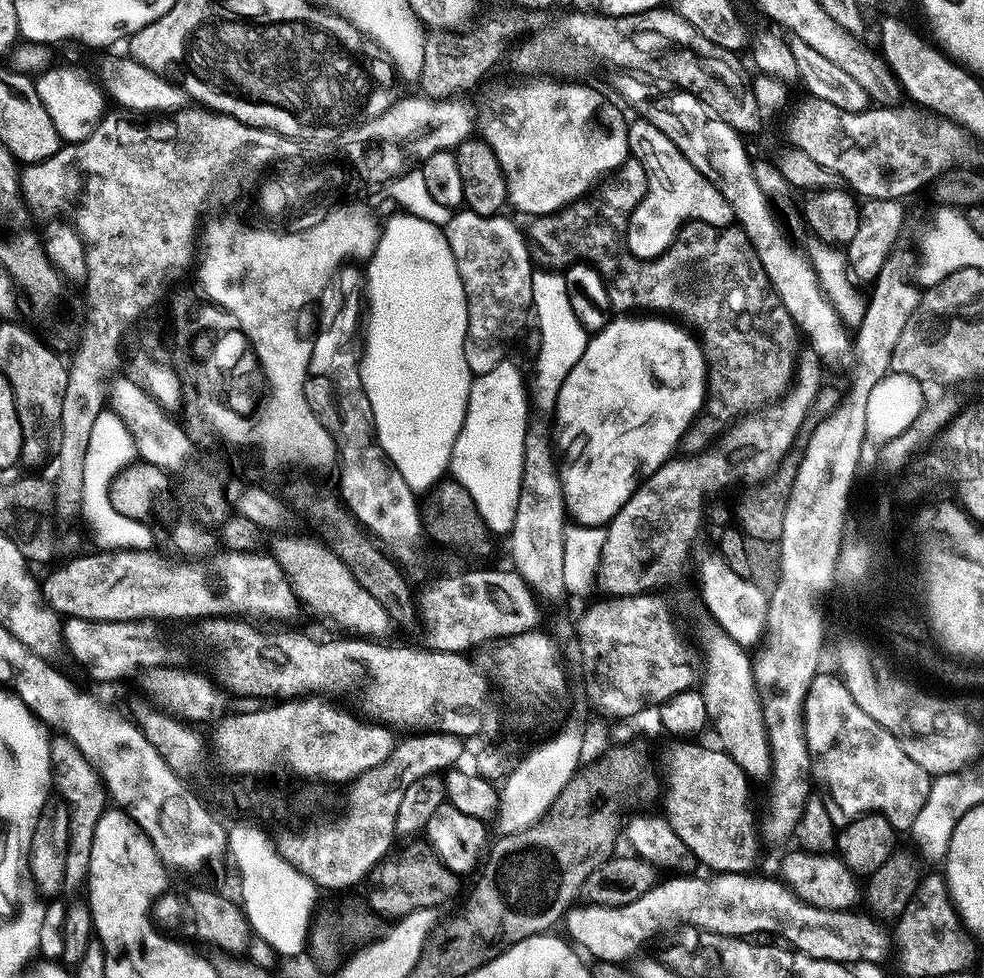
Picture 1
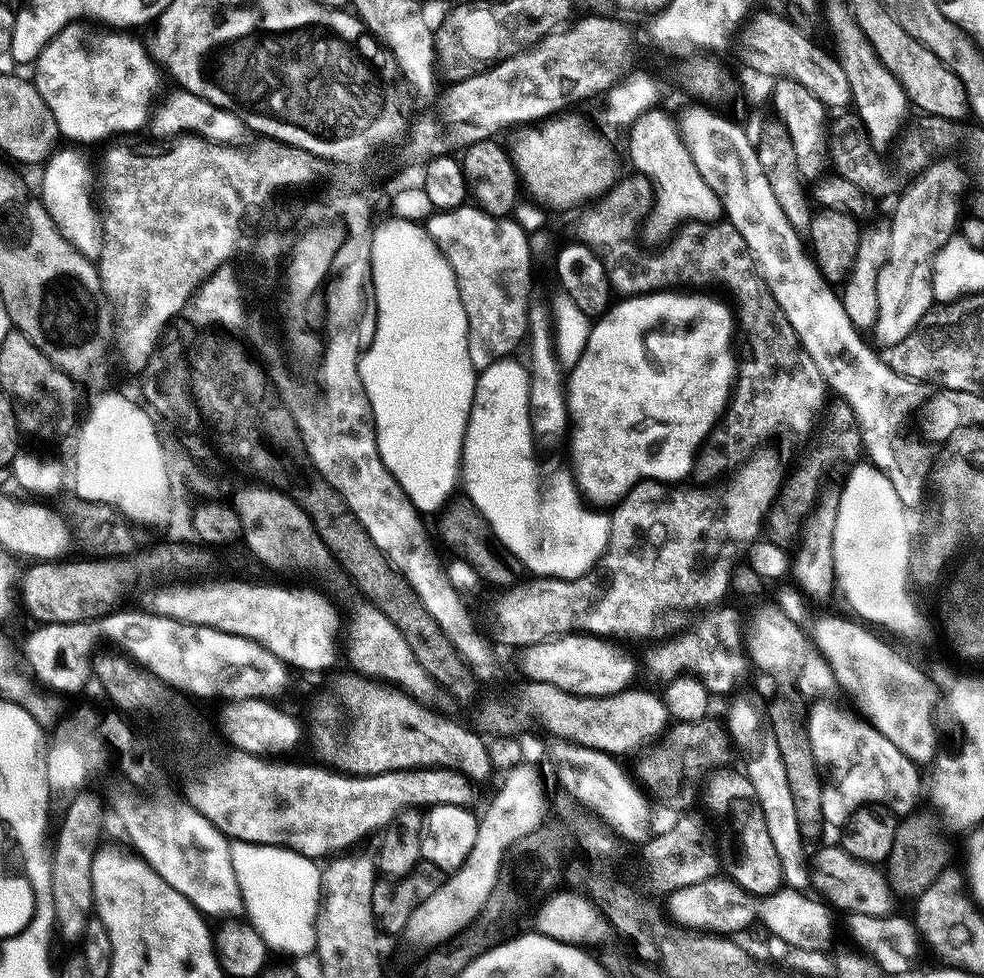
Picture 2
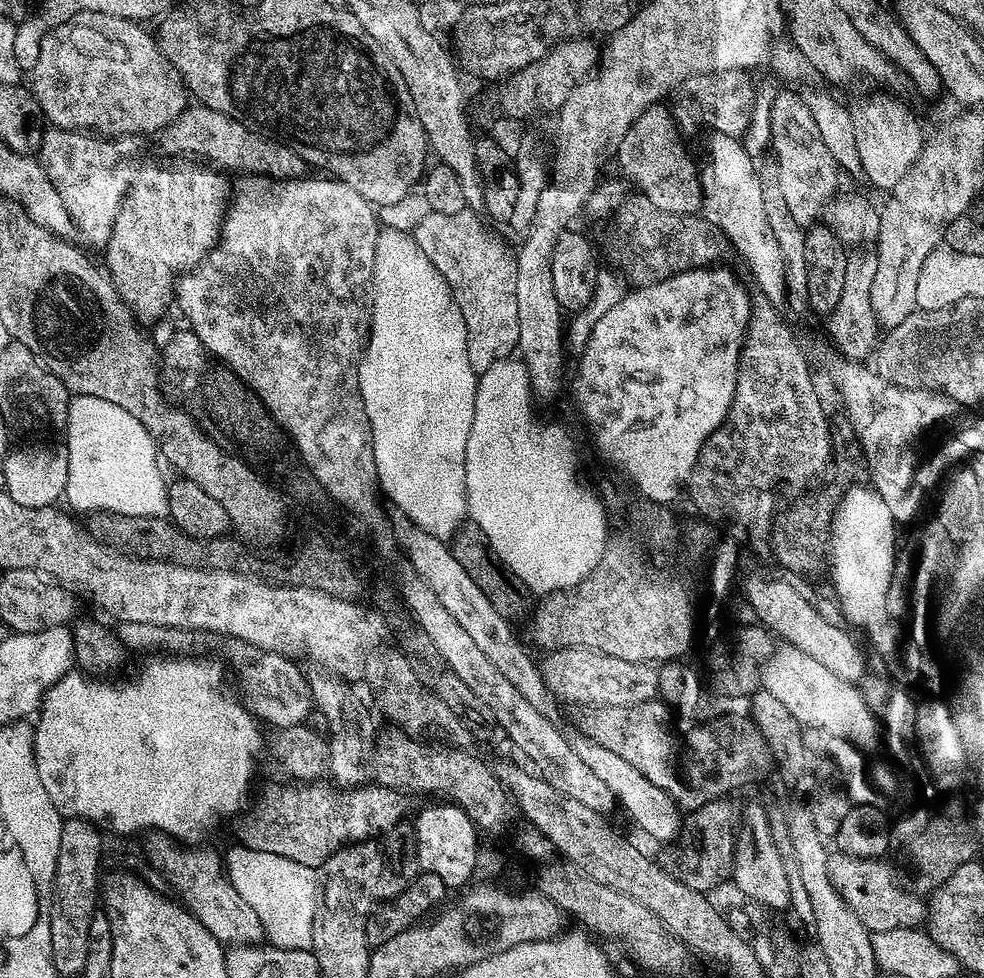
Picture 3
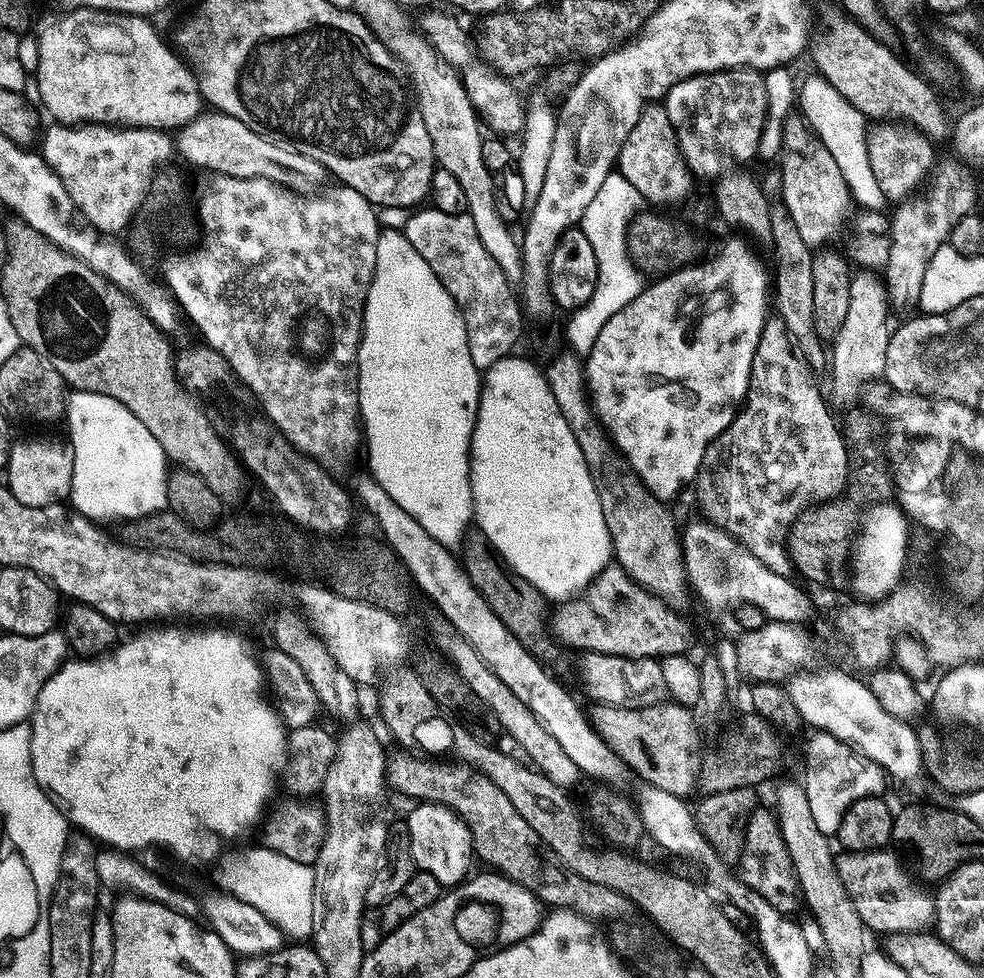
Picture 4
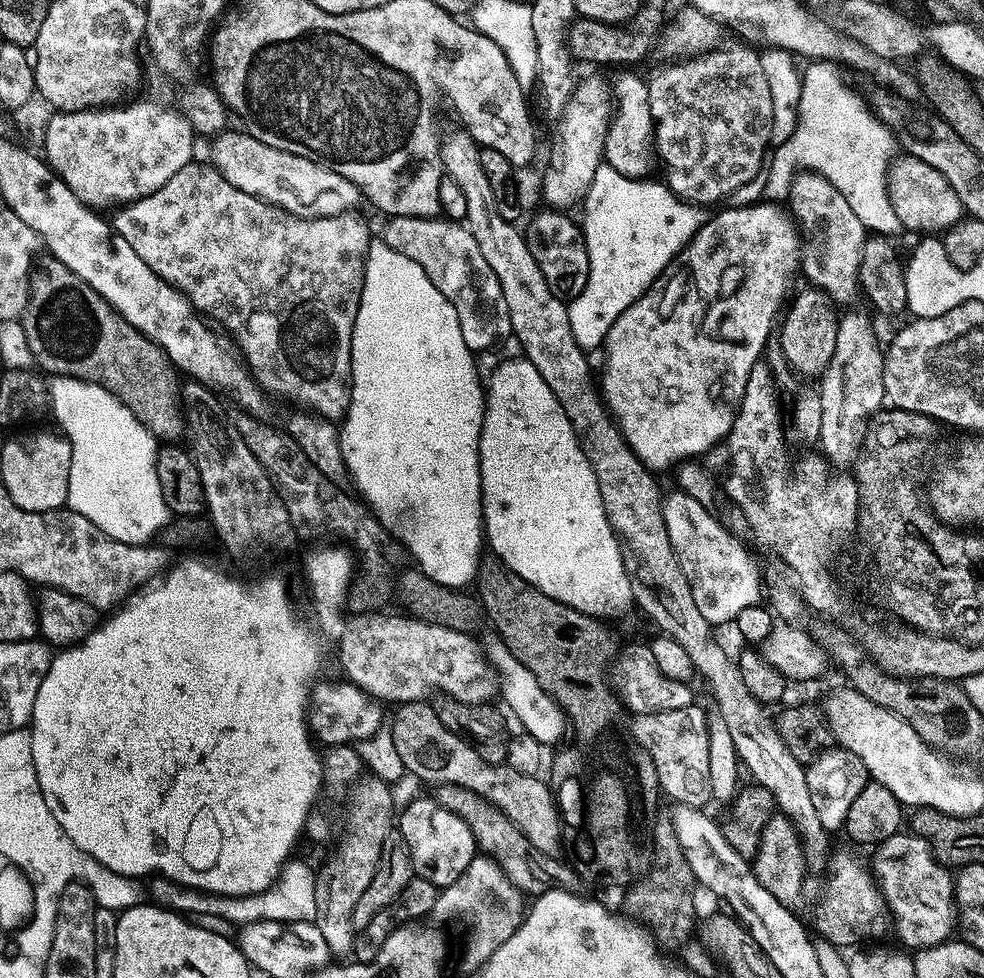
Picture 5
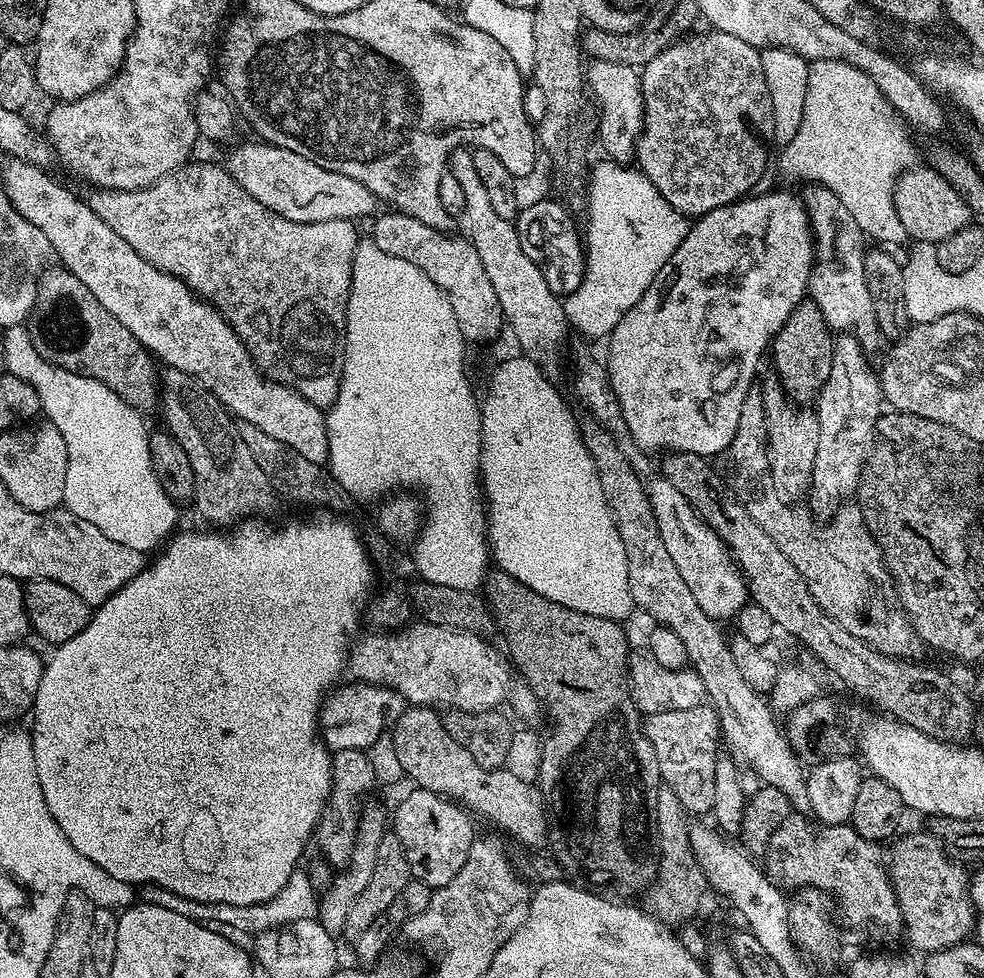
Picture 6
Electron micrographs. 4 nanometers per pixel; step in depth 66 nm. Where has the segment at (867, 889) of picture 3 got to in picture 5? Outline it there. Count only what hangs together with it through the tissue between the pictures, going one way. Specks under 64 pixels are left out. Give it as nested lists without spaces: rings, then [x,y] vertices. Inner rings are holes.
[[[911,831],[895,832],[886,842],[875,845],[870,863],[884,903],[887,904],[896,936],[908,950],[929,948],[949,939],[954,932],[958,909],[954,903],[954,876],[933,856],[930,846]]]

